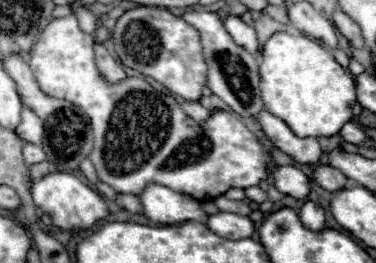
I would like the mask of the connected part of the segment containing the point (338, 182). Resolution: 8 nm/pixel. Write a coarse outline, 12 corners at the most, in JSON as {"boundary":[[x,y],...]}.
{"boundary":[[318,166],[314,178],[332,194],[348,186],[348,178],[332,166]]}

